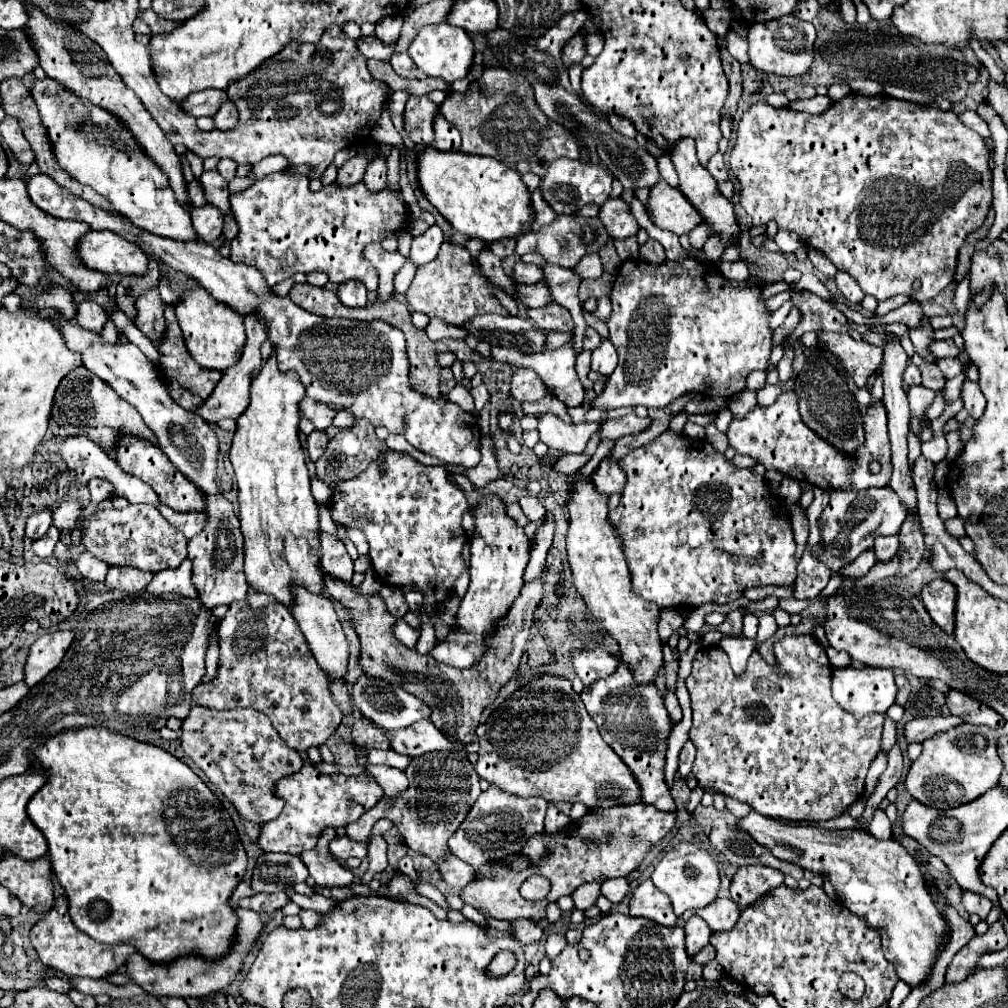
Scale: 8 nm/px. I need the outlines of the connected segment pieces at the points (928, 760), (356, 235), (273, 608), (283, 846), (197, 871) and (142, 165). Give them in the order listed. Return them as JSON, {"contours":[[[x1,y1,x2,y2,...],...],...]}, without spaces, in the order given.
{"contours":[[[961,724,925,740,921,756,911,764,911,770,905,778,909,794,921,804,935,806,937,810,973,802,997,786,1003,772,1003,762,997,754,999,736,1003,736,1003,730,993,730,989,726,977,724]],[[275,172,261,180,257,180,251,188,243,192,231,194,231,210,239,224,239,234,231,240,231,260,255,266,261,270,263,278,269,286,293,276,295,272,325,272,331,282,341,284,345,280,361,280,369,292,377,292,377,272,375,268,361,256,363,248,369,242,379,242,385,250,397,250,399,230,407,228,407,204,403,200,401,190,369,190,365,182,357,182,353,186,339,186,339,182,325,184,319,192,309,188,309,178,289,172]],[[249,590,249,594,243,600,229,604,225,618,219,622,217,634,219,634,219,648,221,648,217,676,211,682,201,682,193,688,191,694,193,704,215,708,215,710,229,710,237,706,255,708,269,716,273,728,279,732,283,742,297,752,307,752,313,746,319,748,321,744,325,744,327,738,341,724,343,716,331,698,327,674,317,666,293,614,289,614,285,606,281,606,267,594]],[[307,760,303,768,277,782,275,794,285,798,285,808,279,818,261,826,259,846,265,852,289,852,301,854,305,850,313,850,317,838,325,826,347,826,355,822,365,810,373,808,377,800,383,796,379,784,369,776,343,776,343,774,319,774,315,764]],[[81,728,81,730,65,730,61,734,55,734,41,742,37,750,33,752,35,760,49,772,45,786,29,800,27,814,33,820,33,824,43,832,49,844,49,860,53,866,53,872,63,886,67,898,69,898,69,914,73,924,89,934,93,940,101,944,131,944,135,946,145,958,151,958,153,962,171,962,173,958,179,958,183,954,199,954,209,960,217,960,223,954,227,954,231,940,235,936,235,924,237,916,227,906,227,900,235,886,243,880,245,868,247,868,247,854,243,850,243,844,239,840,239,834,235,830,235,824,227,810,223,808,221,800,207,788,207,784,179,758,175,758,171,752,137,742,133,738,127,738,119,732,111,732,107,728]],[[51,78,37,80,31,94,37,102,41,120,53,142,53,152,63,170,107,198,113,208,127,216,137,228,149,230,161,238,183,242,197,240,191,216,185,214,185,210,181,210,179,202,173,198,173,190,169,190,165,174,155,162,145,158,143,150,115,116,89,102,83,102,83,98,77,98,77,94,65,90]]]}

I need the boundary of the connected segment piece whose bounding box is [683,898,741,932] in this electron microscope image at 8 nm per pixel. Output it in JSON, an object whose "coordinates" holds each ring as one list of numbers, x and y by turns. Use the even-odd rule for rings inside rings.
{"coordinates":[[715,898,709,906,705,908,699,908,699,910,687,910,683,914,685,920,691,918,691,914,699,914,713,932,719,932,719,930,729,930,737,924,737,918,741,916,741,908,729,900,729,898]]}

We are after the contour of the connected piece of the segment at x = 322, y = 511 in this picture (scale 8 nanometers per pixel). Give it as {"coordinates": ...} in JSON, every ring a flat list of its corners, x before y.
{"coordinates":[[318,504,318,506,320,530,336,535,337,527,331,518,330,511,326,508,326,506,323,506,322,504]]}

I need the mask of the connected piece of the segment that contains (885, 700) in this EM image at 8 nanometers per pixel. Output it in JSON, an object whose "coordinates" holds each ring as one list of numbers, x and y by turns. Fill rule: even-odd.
{"coordinates":[[853,666,835,668,831,688,833,688,833,698,837,700,837,704,845,708,847,712,853,712,855,718,863,718,869,712,885,714,897,696,895,674,889,668,869,668,869,666,865,666,863,670,857,670]]}

